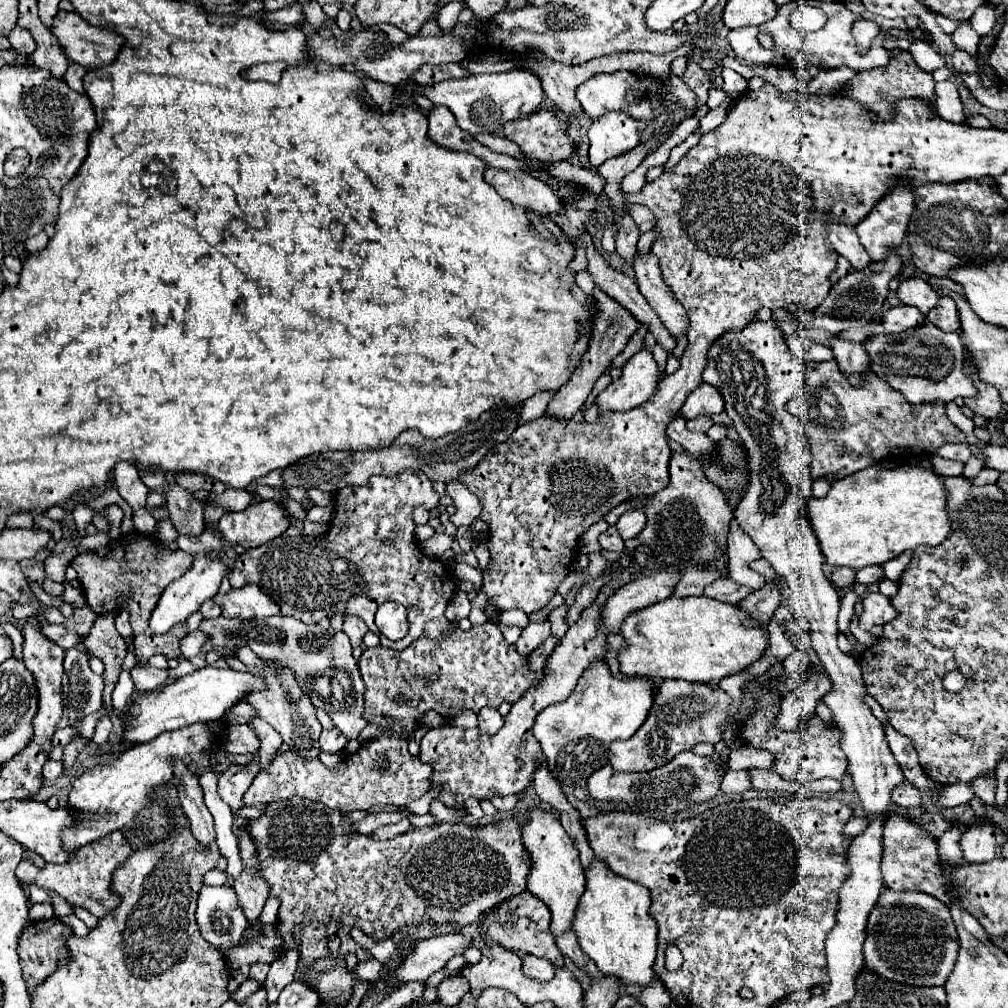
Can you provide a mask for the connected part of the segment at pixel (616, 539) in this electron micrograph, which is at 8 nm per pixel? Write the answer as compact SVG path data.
M609 525L609 529L599 535L599 543L607 551L623 551L625 549L625 543L623 543L615 525Z

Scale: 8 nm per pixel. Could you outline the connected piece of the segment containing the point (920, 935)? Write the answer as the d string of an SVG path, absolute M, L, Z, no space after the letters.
M885 889L869 915L863 953L867 969L885 981L911 987L943 987L959 955L949 907L933 895Z

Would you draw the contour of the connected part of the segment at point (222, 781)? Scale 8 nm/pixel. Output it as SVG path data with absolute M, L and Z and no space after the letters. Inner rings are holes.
M251 759L245 765L229 765L225 771L219 773L217 779L219 795L233 811L243 807L243 795L249 789L257 771L259 771L259 763Z

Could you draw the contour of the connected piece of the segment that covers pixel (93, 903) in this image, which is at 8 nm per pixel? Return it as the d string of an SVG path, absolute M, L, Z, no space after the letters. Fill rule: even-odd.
M113 831L111 835L103 837L101 841L81 847L73 855L73 859L69 863L65 863L65 865L45 863L45 867L39 869L39 867L35 867L33 861L21 861L15 875L21 879L23 885L27 885L27 887L37 885L37 887L41 887L45 891L57 893L59 897L63 897L73 907L83 907L89 913L93 913L97 919L101 919L121 903L121 897L113 891L113 873L131 855L133 855L133 851L131 851L125 835L121 831Z

